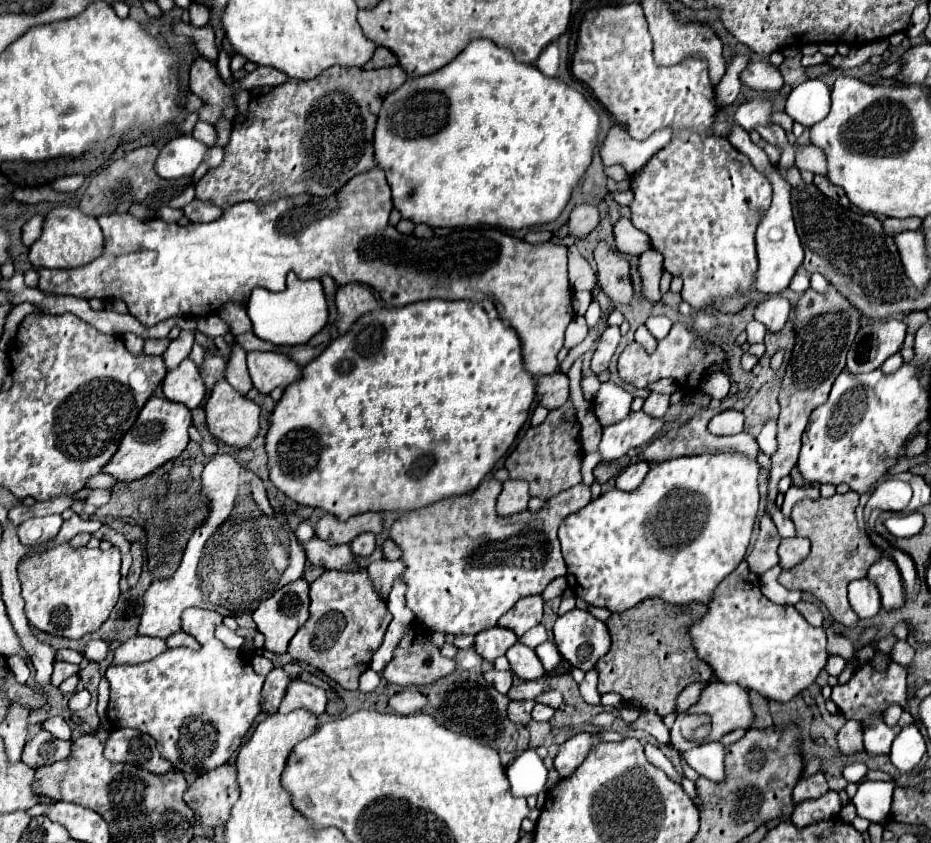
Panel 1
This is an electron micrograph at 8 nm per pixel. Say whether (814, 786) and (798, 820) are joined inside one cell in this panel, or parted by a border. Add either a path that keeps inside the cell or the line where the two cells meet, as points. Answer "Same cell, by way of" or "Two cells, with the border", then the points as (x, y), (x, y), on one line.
Two cells, with the border (794, 804), (806, 802), (809, 799), (821, 798), (821, 795), (824, 795), (829, 790)

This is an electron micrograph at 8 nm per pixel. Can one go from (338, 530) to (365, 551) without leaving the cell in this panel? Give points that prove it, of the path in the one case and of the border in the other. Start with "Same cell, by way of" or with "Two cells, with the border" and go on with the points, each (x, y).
Two cells, with the border (350, 544), (353, 542), (353, 539), (356, 539), (359, 535), (362, 535), (363, 533), (374, 533), (376, 536)

